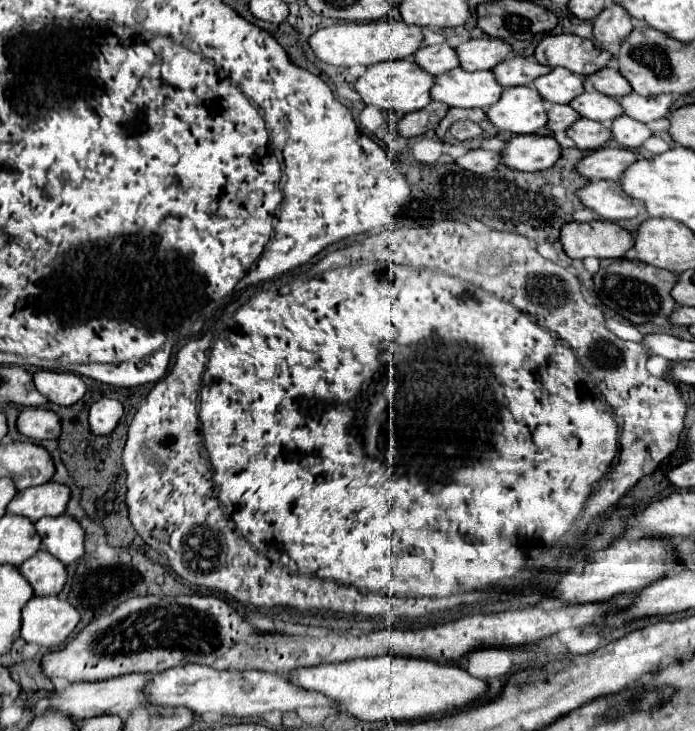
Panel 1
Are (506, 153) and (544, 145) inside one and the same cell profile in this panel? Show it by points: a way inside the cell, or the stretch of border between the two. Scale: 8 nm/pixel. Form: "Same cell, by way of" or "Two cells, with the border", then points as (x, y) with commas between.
Same cell, by way of (524, 145)

